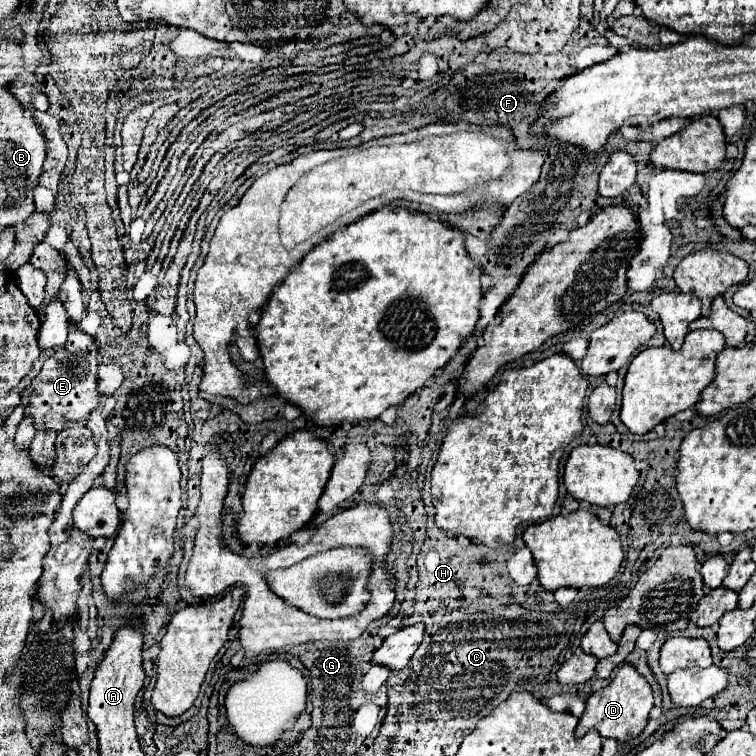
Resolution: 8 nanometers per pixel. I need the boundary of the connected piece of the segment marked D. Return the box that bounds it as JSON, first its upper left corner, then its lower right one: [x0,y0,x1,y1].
[576,664,654,742]

